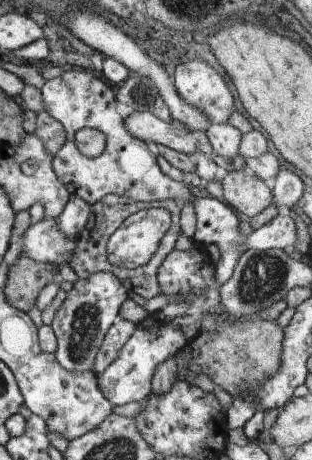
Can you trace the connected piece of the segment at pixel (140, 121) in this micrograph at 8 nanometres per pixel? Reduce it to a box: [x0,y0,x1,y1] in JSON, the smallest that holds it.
[126,111,216,157]

